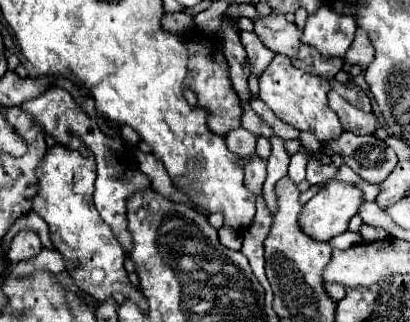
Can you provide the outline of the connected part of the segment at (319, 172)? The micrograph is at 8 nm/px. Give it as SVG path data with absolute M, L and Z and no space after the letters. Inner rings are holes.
M332 156L331 160L330 164L321 164L316 160L310 160L306 168L306 180L314 185L333 178L341 164L343 164L343 158L341 156Z

